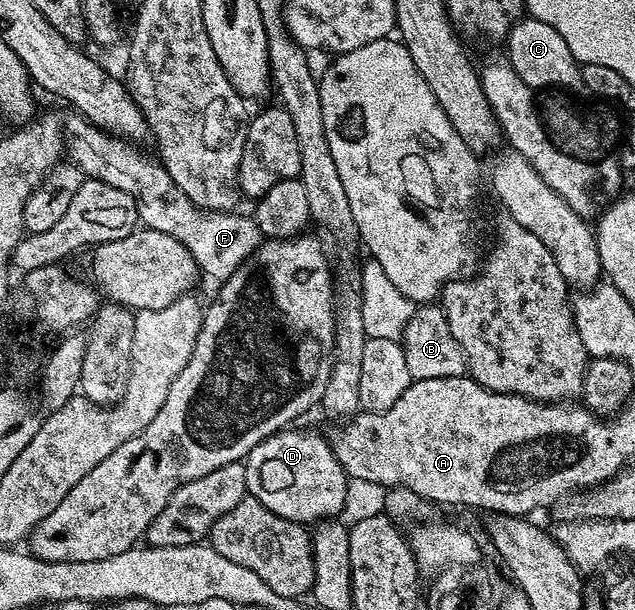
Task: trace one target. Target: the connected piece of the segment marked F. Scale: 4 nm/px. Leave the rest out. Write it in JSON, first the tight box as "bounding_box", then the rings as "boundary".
{"bounding_box":[63,113,263,282],"boundary":[[[79,113],[70,114],[63,119],[65,153],[69,161],[78,165],[89,179],[134,196],[141,225],[145,229],[169,234],[182,242],[190,250],[197,269],[203,275],[205,273],[215,282],[228,280],[255,252],[257,244],[263,241],[260,227],[253,217],[242,216],[240,212],[206,211],[194,206],[170,178],[163,163],[154,158],[145,158],[133,143],[107,133]]]}

